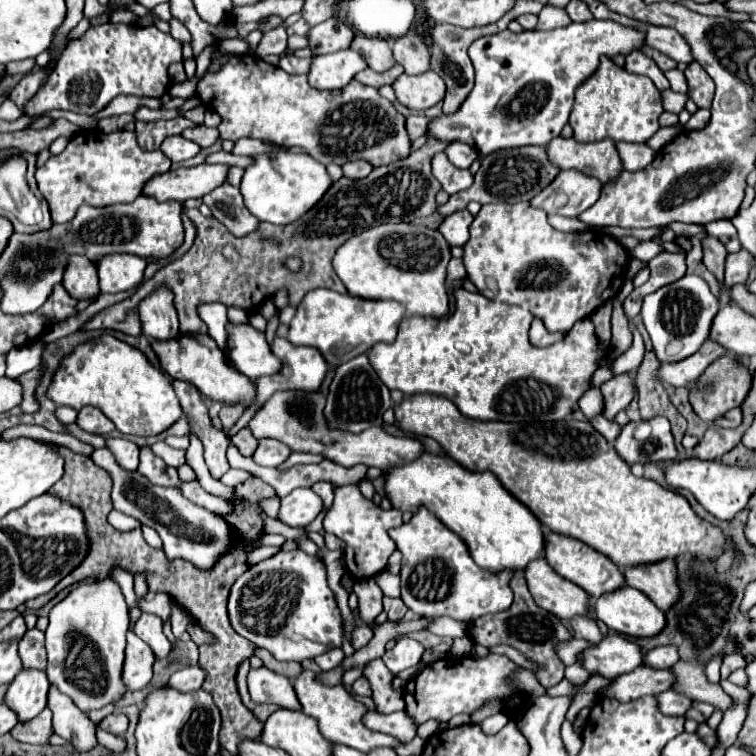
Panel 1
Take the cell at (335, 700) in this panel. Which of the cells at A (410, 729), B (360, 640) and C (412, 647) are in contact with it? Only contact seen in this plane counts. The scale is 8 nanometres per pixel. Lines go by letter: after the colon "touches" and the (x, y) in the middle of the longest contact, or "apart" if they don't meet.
A: touches (379, 730)
B: apart
C: apart

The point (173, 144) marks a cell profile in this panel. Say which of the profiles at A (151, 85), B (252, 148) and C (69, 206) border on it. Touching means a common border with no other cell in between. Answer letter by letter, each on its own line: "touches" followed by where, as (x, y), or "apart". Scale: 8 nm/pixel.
A: apart
B: apart
C: touches (166, 155)

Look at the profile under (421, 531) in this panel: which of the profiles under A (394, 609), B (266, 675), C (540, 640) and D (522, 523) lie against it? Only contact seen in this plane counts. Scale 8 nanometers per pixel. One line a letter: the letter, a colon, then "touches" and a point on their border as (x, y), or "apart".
A: touches (403, 602)
B: apart
C: touches (504, 609)
D: touches (462, 540)

